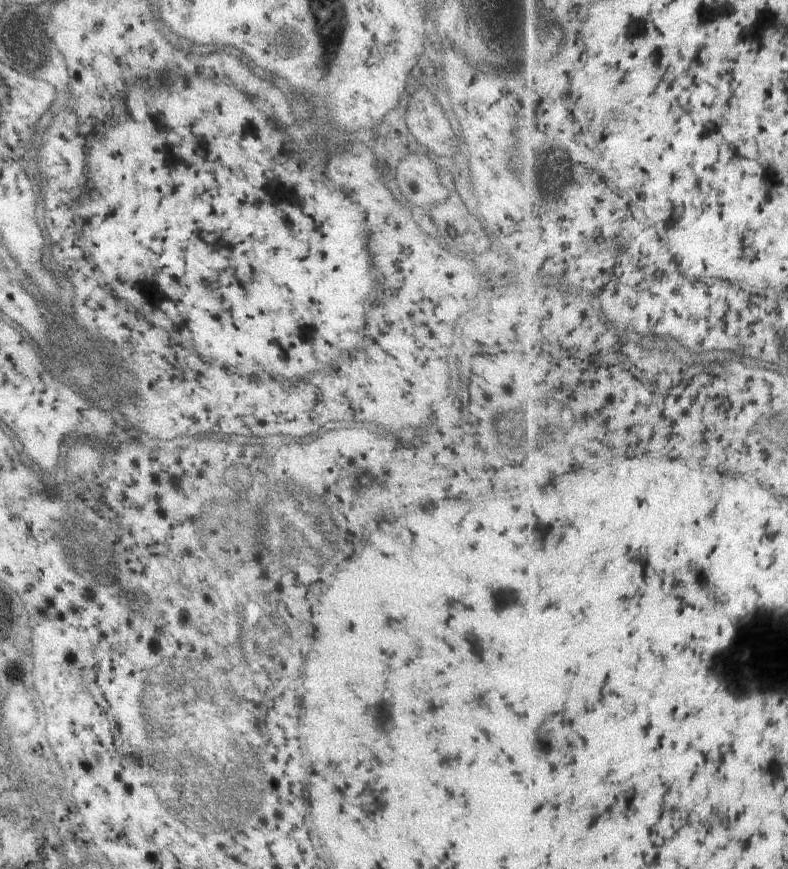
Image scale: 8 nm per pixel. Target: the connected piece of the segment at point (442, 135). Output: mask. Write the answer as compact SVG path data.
M420 86L410 98L406 110L406 126L410 134L426 148L432 148L434 154L438 156L456 154L458 142L450 128L450 122L446 120L438 100L424 86Z

